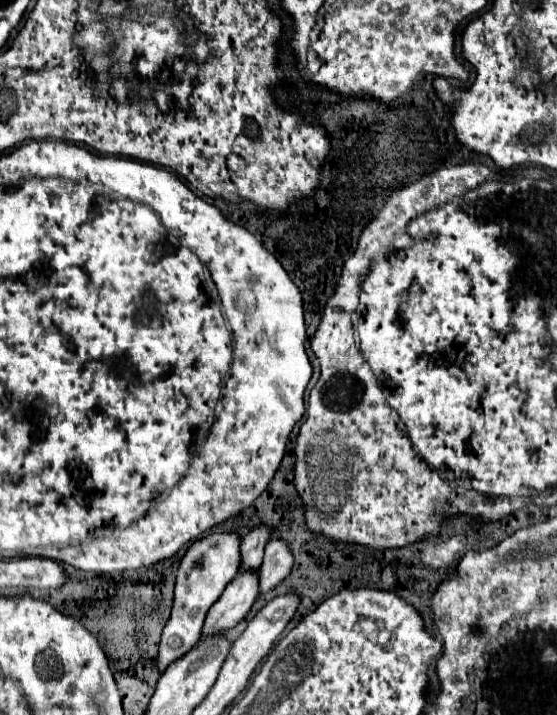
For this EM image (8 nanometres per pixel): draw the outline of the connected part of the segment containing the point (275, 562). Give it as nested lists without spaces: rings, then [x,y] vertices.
[[[279,532],[267,542],[265,546],[265,558],[261,564],[261,594],[265,594],[269,588],[277,586],[293,566],[293,552],[289,548],[289,542],[279,538]]]

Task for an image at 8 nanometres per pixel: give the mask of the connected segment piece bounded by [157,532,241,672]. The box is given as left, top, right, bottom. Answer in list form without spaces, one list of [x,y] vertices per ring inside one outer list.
[[[215,532],[201,540],[195,540],[177,570],[177,584],[175,584],[175,600],[173,600],[173,612],[171,618],[163,630],[161,644],[159,644],[159,670],[163,672],[173,660],[181,658],[185,652],[189,652],[197,640],[201,638],[201,626],[205,624],[205,614],[209,612],[209,606],[217,602],[221,592],[225,590],[227,582],[237,576],[241,568],[241,536],[237,532]]]

